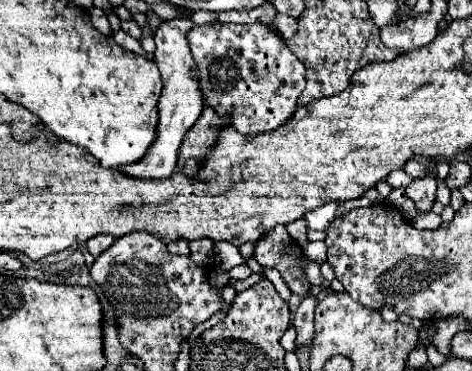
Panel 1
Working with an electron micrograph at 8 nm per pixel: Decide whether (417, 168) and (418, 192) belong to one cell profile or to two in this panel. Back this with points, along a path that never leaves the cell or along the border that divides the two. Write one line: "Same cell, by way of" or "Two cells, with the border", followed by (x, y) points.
Two cells, with the border (414, 179), (425, 177), (428, 173), (432, 173), (432, 175), (434, 175), (434, 177), (437, 178)

